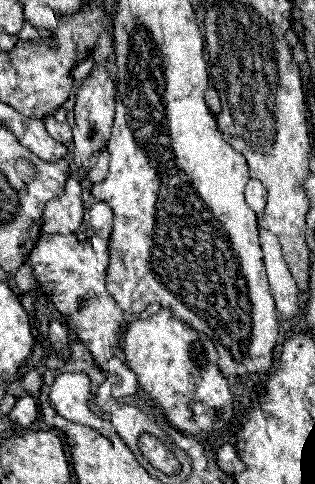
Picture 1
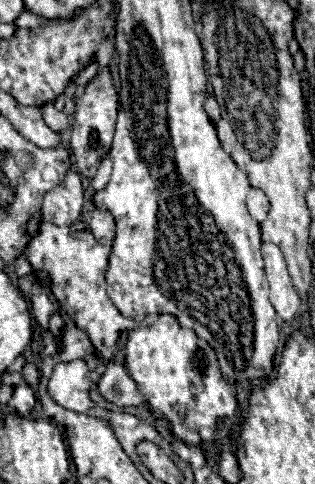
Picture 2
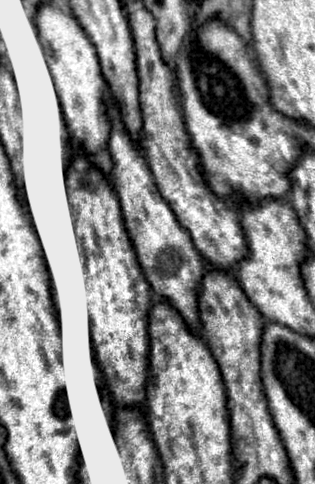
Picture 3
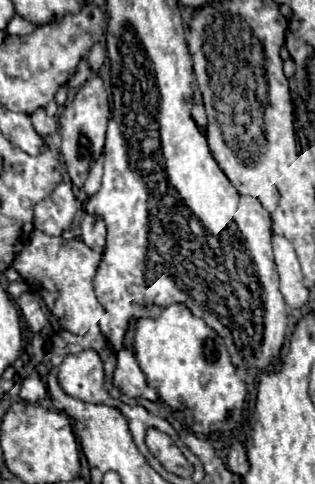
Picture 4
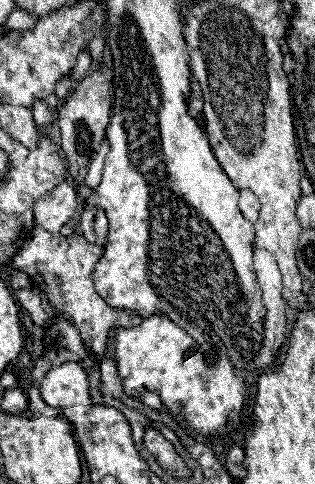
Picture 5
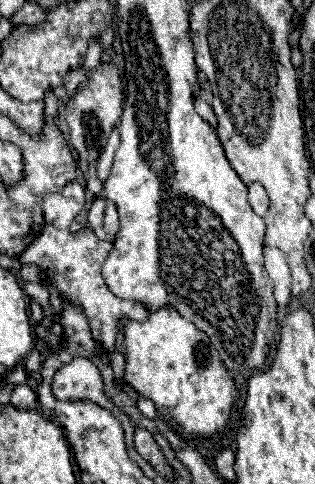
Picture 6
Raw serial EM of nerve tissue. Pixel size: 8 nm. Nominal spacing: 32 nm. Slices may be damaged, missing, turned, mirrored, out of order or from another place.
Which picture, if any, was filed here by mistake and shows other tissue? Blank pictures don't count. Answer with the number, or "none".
3

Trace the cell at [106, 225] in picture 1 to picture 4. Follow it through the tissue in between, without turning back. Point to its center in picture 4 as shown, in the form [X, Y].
[93, 229]

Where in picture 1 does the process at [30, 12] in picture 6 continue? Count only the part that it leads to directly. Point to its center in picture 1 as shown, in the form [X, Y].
[28, 33]

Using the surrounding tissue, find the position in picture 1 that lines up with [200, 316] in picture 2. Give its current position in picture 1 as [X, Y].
[199, 306]

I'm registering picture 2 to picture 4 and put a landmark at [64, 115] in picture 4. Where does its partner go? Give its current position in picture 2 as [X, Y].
[74, 107]

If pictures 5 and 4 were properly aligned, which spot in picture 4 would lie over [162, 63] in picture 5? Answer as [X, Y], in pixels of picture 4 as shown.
[161, 67]

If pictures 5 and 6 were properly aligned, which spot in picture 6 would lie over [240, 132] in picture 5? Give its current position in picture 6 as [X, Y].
[249, 128]

